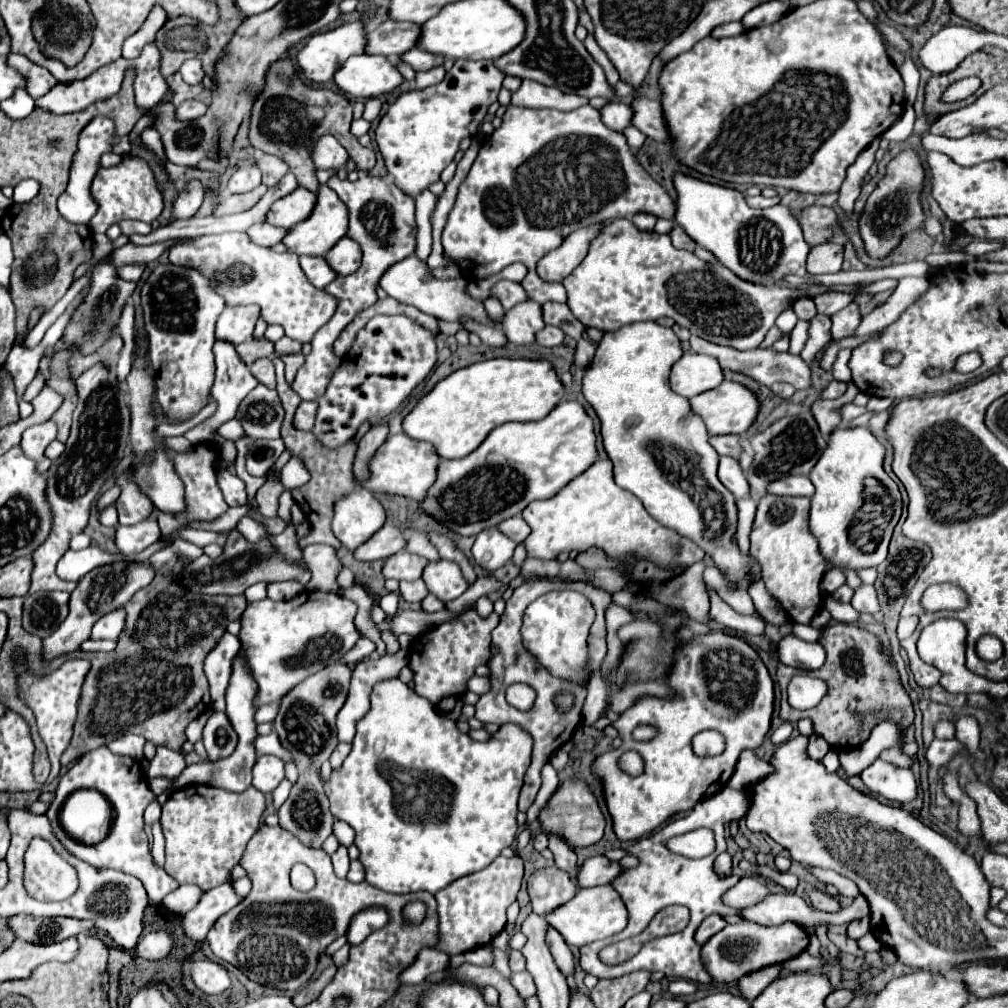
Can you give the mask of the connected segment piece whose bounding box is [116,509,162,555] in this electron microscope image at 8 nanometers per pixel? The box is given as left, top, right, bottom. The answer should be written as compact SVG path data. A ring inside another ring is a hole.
M158 509L156 513L152 513L154 517L150 517L150 521L142 521L138 525L132 527L122 527L118 525L116 531L116 545L124 555L132 555L132 553L140 553L146 547L150 547L152 543L156 543L160 539L160 527L156 523L158 517Z

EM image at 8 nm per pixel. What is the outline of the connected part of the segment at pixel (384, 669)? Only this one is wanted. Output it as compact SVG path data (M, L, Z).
M398 649L394 655L386 653L378 659L362 659L352 671L350 691L344 707L338 711L338 741L350 743L356 735L356 723L370 711L370 693L376 683L394 679L408 665L408 651Z

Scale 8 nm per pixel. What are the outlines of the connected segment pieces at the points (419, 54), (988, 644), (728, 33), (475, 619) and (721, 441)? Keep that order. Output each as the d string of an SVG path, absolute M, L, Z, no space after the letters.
M410 49L408 53L400 55L400 59L410 63L416 71L428 71L428 69L438 67L438 65L442 65L446 61L446 57L438 57L434 53L426 53L424 49Z
M984 635L976 643L976 652L979 657L986 661L995 661L1003 655L1004 649L1001 641L998 641L996 637Z
M730 21L730 23L722 23L712 31L712 37L720 39L720 37L732 37L732 35L740 35L744 33L744 25L742 21Z
M476 609L446 621L432 631L414 639L410 647L410 669L414 671L414 691L426 697L432 705L438 705L440 699L448 695L462 695L466 691L466 681L474 675L474 669L490 659L490 633L500 623L498 613L480 617Z
M714 435L714 437L710 437L710 443L718 451L718 455L726 455L732 459L738 459L740 453L744 451L740 441L742 441L740 435Z

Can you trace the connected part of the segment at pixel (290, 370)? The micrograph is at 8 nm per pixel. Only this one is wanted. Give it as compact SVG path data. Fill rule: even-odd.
M296 353L296 355L284 355L280 357L284 363L286 363L286 381L292 383L294 381L294 375L298 371L298 367L304 363L304 355L302 353Z

